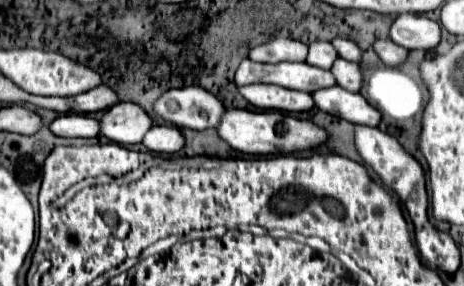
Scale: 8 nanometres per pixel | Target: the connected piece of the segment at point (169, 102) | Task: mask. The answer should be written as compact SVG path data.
M199 85L167 91L155 101L155 115L173 123L175 127L189 129L215 129L225 113L223 103Z

